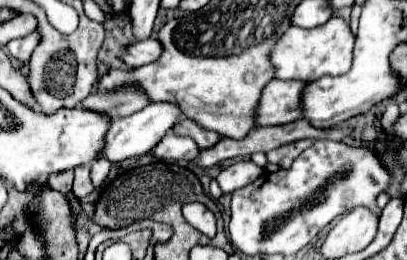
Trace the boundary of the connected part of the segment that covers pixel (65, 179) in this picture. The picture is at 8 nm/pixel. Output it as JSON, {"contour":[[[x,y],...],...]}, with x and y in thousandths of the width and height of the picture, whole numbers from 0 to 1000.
{"contour":[[[162,654],[152,669],[133,669],[133,685],[123,685],[123,723],[162,746],[177,723],[177,692],[182,692],[182,662]]]}

